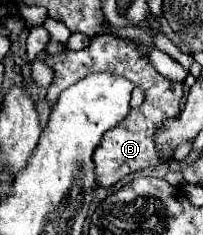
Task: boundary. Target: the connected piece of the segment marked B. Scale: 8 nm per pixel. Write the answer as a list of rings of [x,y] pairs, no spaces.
[[[97,34],[95,38],[91,38],[91,44],[79,52],[67,50],[59,56],[47,56],[47,66],[55,70],[55,78],[47,92],[49,104],[55,104],[59,94],[71,84],[75,84],[77,78],[85,78],[91,72],[111,72],[111,74],[123,76],[135,86],[143,88],[145,92],[145,102],[139,108],[131,110],[127,118],[121,122],[121,126],[115,126],[113,130],[105,132],[93,154],[95,176],[99,186],[109,188],[131,172],[145,170],[163,162],[157,158],[157,150],[153,146],[153,134],[155,134],[155,128],[161,124],[161,120],[173,118],[181,112],[181,98],[183,98],[181,82],[171,82],[165,76],[161,76],[133,44],[127,44],[125,40],[115,38],[113,34]]]

